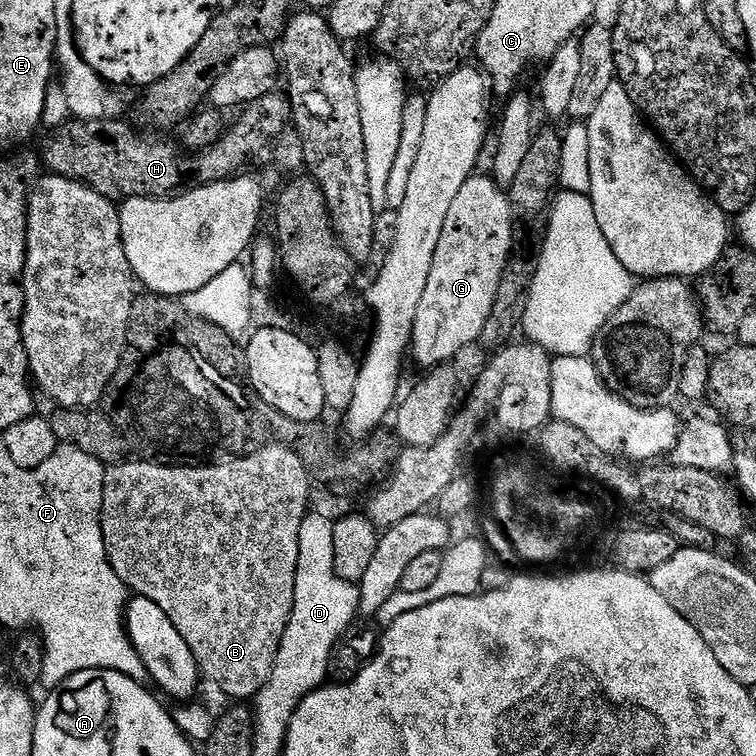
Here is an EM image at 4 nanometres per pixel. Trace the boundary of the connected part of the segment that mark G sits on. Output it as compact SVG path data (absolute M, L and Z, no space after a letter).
M473 174L458 190L454 202L450 205L450 211L446 213L446 226L442 226L442 238L438 238L438 250L434 250L434 262L430 262L430 278L426 278L426 291L422 293L422 302L418 302L418 318L414 318L414 330L412 331L412 342L410 345L411 359L416 359L424 367L424 370L431 370L439 365L455 361L455 356L463 348L471 346L475 340L479 341L484 335L484 327L490 318L490 310L494 310L494 300L498 298L498 286L502 282L502 274L508 265L508 257L512 254L512 204L508 200L507 191L492 179L491 175Z

